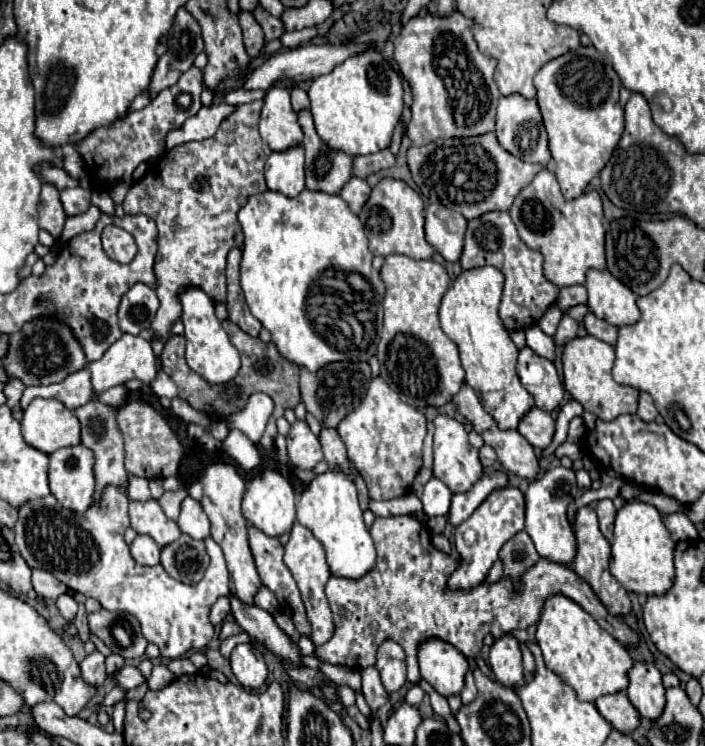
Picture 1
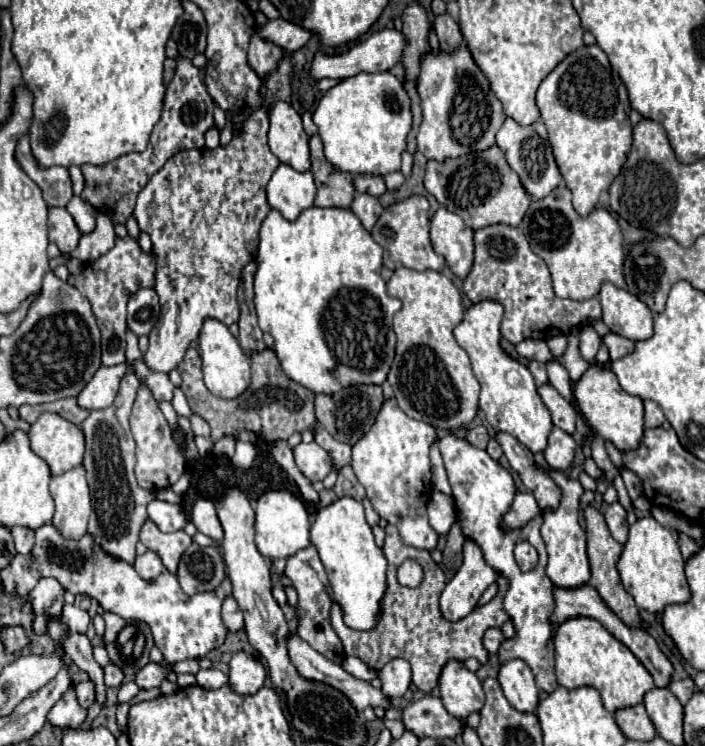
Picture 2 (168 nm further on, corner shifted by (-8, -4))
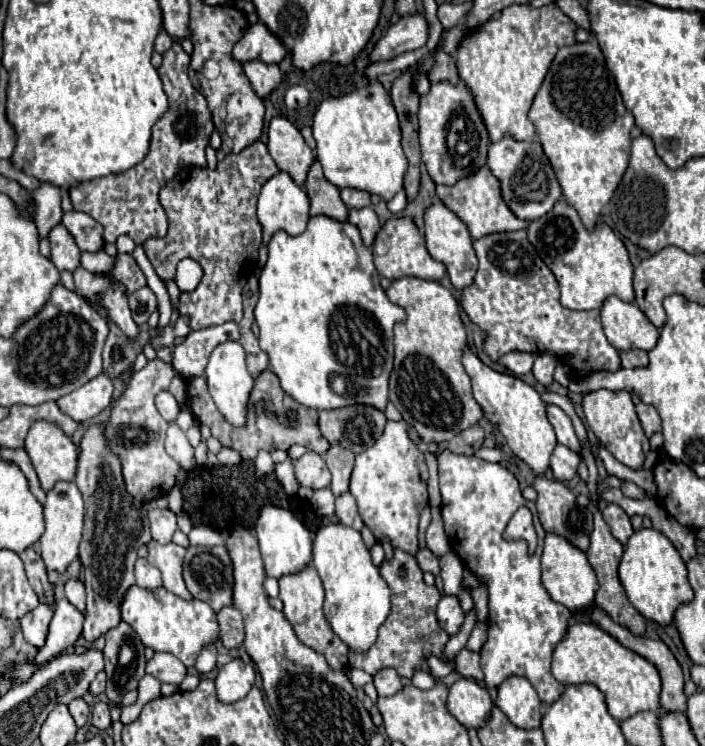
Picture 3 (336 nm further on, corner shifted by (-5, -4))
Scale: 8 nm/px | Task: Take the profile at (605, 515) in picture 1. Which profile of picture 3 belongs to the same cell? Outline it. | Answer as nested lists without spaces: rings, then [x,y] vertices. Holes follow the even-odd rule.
[[[608,504],[608,506],[602,510],[602,516],[604,516],[606,524],[610,526],[612,536],[614,536],[616,540],[620,540],[622,544],[626,544],[628,538],[632,536],[632,532],[634,532],[628,514],[626,514],[618,504]]]

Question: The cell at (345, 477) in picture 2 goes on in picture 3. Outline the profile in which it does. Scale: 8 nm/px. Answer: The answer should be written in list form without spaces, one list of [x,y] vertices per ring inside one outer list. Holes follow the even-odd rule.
[[[344,492],[336,498],[336,516],[340,518],[342,524],[346,526],[352,526],[356,530],[360,530],[364,524],[362,524],[362,518],[358,514],[358,506],[356,506],[356,500],[350,492]]]

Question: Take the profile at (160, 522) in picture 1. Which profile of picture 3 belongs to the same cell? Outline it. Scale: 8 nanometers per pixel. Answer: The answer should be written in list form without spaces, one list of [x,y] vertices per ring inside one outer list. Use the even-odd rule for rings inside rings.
[[[150,540],[146,548],[148,548],[148,562],[162,572],[164,588],[184,600],[190,600],[192,594],[186,590],[182,580],[182,560],[184,560],[186,548],[174,542],[158,544],[156,540]]]

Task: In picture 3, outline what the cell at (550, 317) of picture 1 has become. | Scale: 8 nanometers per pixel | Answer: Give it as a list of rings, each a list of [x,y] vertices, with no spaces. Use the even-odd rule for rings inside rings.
[[[546,352],[538,354],[538,358],[536,358],[536,362],[534,362],[532,372],[534,372],[534,376],[536,376],[536,380],[538,380],[540,384],[548,386],[548,384],[552,382],[552,374],[554,374],[556,362],[558,362],[558,358],[556,358],[556,356],[552,356],[552,354],[546,354]]]

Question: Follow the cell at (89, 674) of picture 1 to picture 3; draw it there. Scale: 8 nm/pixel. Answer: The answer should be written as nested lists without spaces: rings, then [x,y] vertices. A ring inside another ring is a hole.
[[[76,698],[76,700],[72,700],[72,702],[68,704],[68,708],[70,708],[70,714],[74,716],[74,720],[76,720],[76,726],[78,726],[78,728],[80,728],[80,726],[84,726],[84,724],[88,722],[90,706],[86,704],[86,700],[84,700],[84,698]]]

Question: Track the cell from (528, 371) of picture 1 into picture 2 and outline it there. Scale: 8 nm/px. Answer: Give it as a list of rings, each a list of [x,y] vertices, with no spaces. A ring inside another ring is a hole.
[[[551,384],[541,386],[539,388],[539,396],[541,396],[543,404],[547,406],[547,410],[551,412],[553,424],[557,428],[561,428],[563,432],[573,434],[575,432],[575,422],[577,422],[577,416],[575,416],[573,406],[567,400],[563,400],[561,394]]]

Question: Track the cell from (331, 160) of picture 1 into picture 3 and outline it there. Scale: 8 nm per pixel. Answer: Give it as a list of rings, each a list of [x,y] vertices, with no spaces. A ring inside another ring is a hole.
[[[314,160],[314,164],[310,166],[308,180],[306,180],[306,192],[310,198],[310,216],[324,214],[340,222],[348,218],[348,208],[340,198],[340,190],[334,184],[328,184],[328,180],[324,180],[318,160]]]

